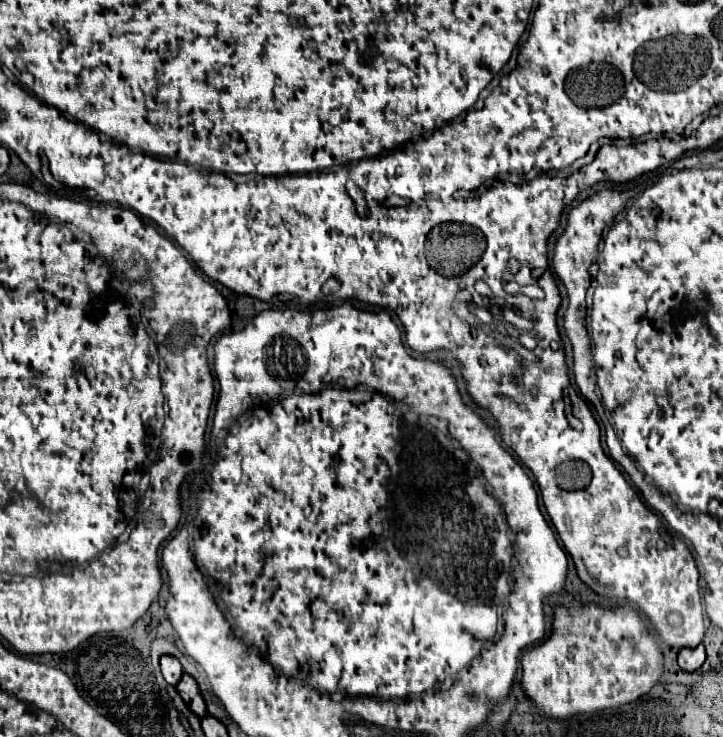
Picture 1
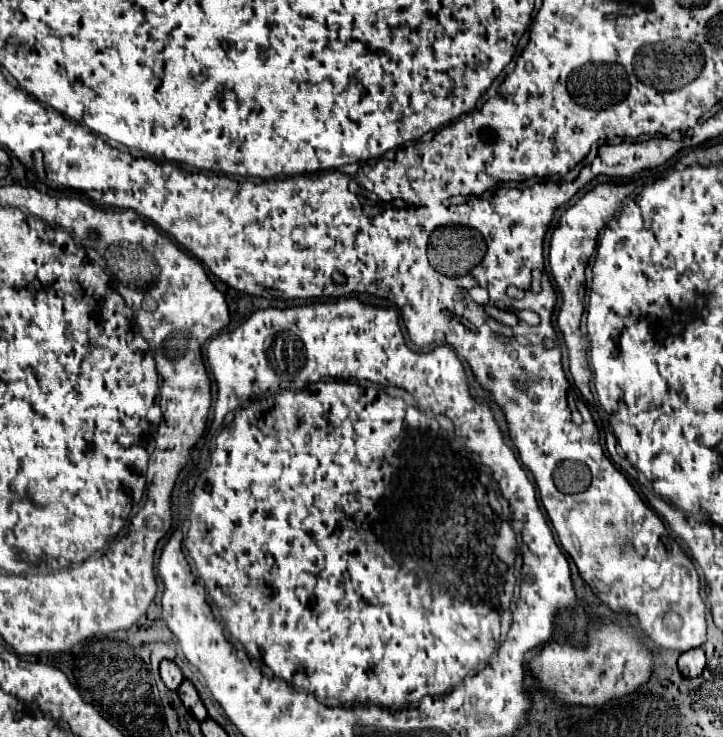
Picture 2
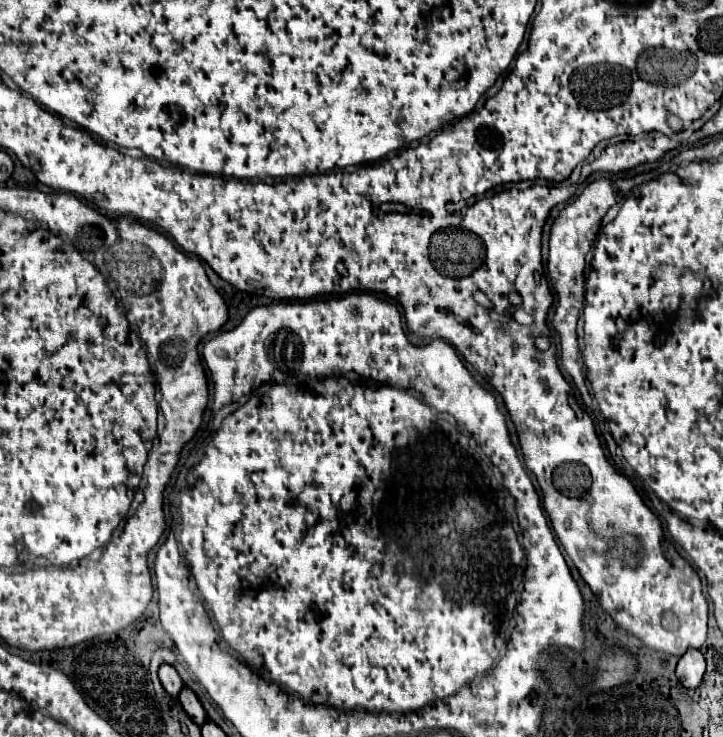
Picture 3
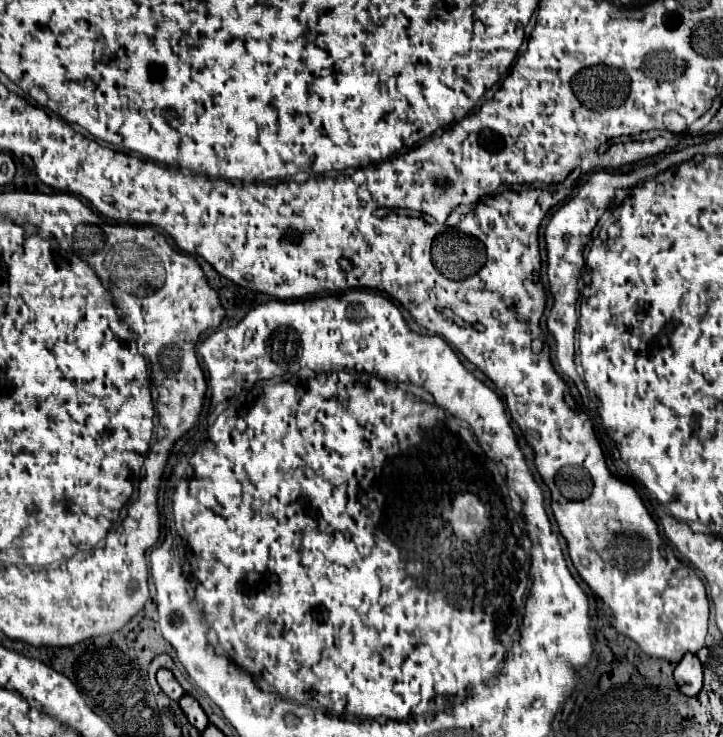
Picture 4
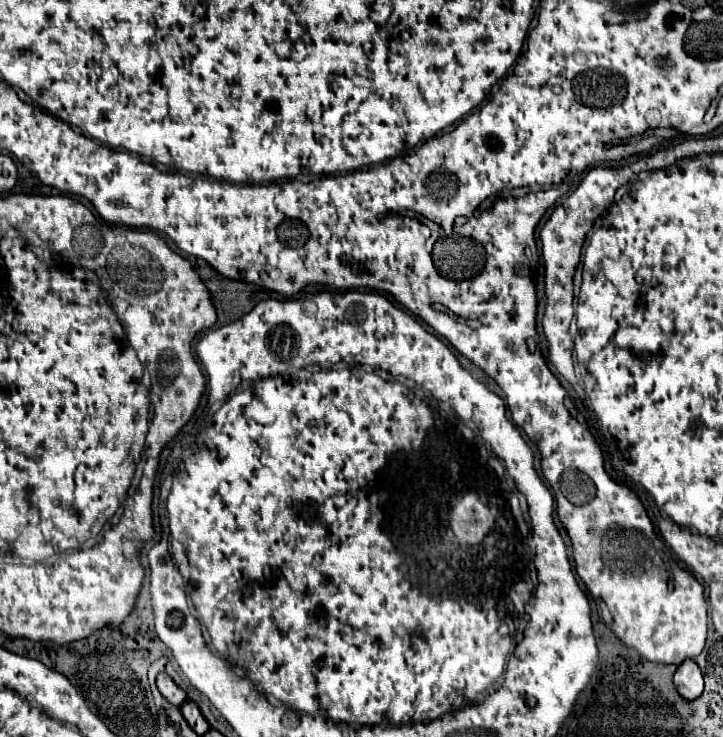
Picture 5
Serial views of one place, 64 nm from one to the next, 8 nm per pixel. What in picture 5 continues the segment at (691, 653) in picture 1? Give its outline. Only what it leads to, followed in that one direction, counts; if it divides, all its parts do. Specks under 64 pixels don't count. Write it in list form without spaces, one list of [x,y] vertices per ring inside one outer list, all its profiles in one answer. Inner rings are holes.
[[[686,660],[684,664],[678,666],[678,670],[674,674],[674,686],[676,686],[678,694],[686,700],[694,700],[702,694],[704,680],[702,680],[702,672],[694,660]]]

